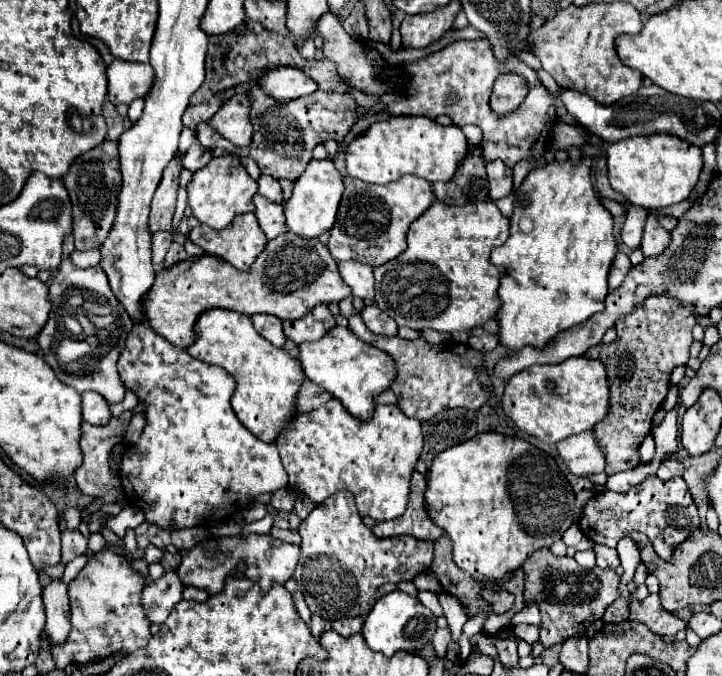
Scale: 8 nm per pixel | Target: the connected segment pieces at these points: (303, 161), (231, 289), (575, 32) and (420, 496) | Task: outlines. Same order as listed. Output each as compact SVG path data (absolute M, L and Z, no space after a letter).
M254 84L254 88L250 90L254 90L254 92L248 92L252 102L250 118L254 126L254 140L244 150L246 150L246 156L254 158L262 174L268 174L276 180L280 178L296 180L312 160L312 150L318 144L326 140L334 140L342 144L344 136L350 132L350 128L358 120L358 104L350 94L316 90L310 96L278 102L266 96L258 84Z
M286 232L274 240L268 240L266 248L258 256L258 260L252 264L248 272L238 272L234 266L226 264L224 260L218 260L214 256L200 256L200 258L188 258L182 264L176 264L170 270L160 270L156 274L156 282L152 290L144 298L144 314L148 316L146 322L152 330L156 330L160 336L164 336L168 342L180 348L188 348L196 334L194 334L194 324L210 308L226 308L234 310L246 316L252 314L274 314L280 320L294 320L302 318L308 314L316 304L330 304L330 302L340 302L352 294L350 286L342 280L338 272L336 260L330 256L326 244L322 244L316 238L302 238L296 236L294 232Z
M572 4L566 12L558 12L554 20L532 30L528 36L528 48L536 58L540 58L542 68L558 86L574 88L596 102L610 106L634 94L642 86L642 74L624 66L614 48L618 36L638 34L642 26L642 16L630 8L630 4L588 4L586 8Z
M414 472L410 502L408 502L404 516L400 516L398 520L390 520L390 522L378 522L372 528L372 532L378 538L408 534L408 536L414 536L414 538L424 540L424 542L436 542L444 534L444 530L438 528L430 520L428 512L424 510L426 508L424 506L424 492L426 492L426 476L422 476L420 472Z

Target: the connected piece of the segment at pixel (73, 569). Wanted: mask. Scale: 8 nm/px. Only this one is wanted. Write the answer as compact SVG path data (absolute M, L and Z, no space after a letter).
M83 554L76 557L74 560L66 565L62 580L68 585L76 576L79 574L80 570L85 566L88 561L88 554Z

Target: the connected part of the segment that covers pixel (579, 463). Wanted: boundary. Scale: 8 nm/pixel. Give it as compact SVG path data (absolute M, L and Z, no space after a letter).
M592 430L558 442L558 454L562 456L562 460L566 462L570 472L576 476L604 472L606 460L604 460L600 446L596 444Z

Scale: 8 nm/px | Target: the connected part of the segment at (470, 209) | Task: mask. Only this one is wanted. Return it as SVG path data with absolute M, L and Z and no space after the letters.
M438 200L432 202L430 208L410 224L406 252L402 252L396 260L374 268L376 306L390 314L398 326L416 330L432 328L436 332L462 332L482 326L500 310L498 286L504 270L490 262L490 252L508 240L508 230L510 220L502 216L498 206L490 200L464 206L438 204Z

